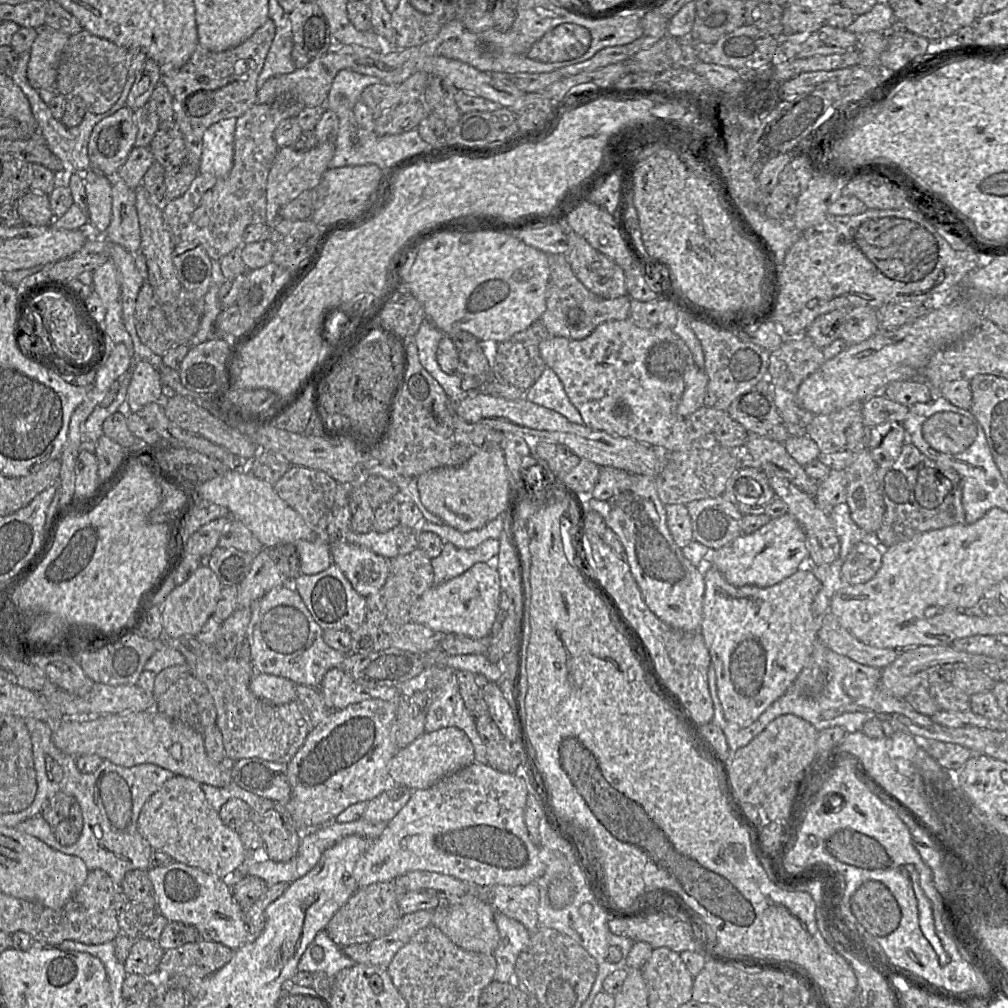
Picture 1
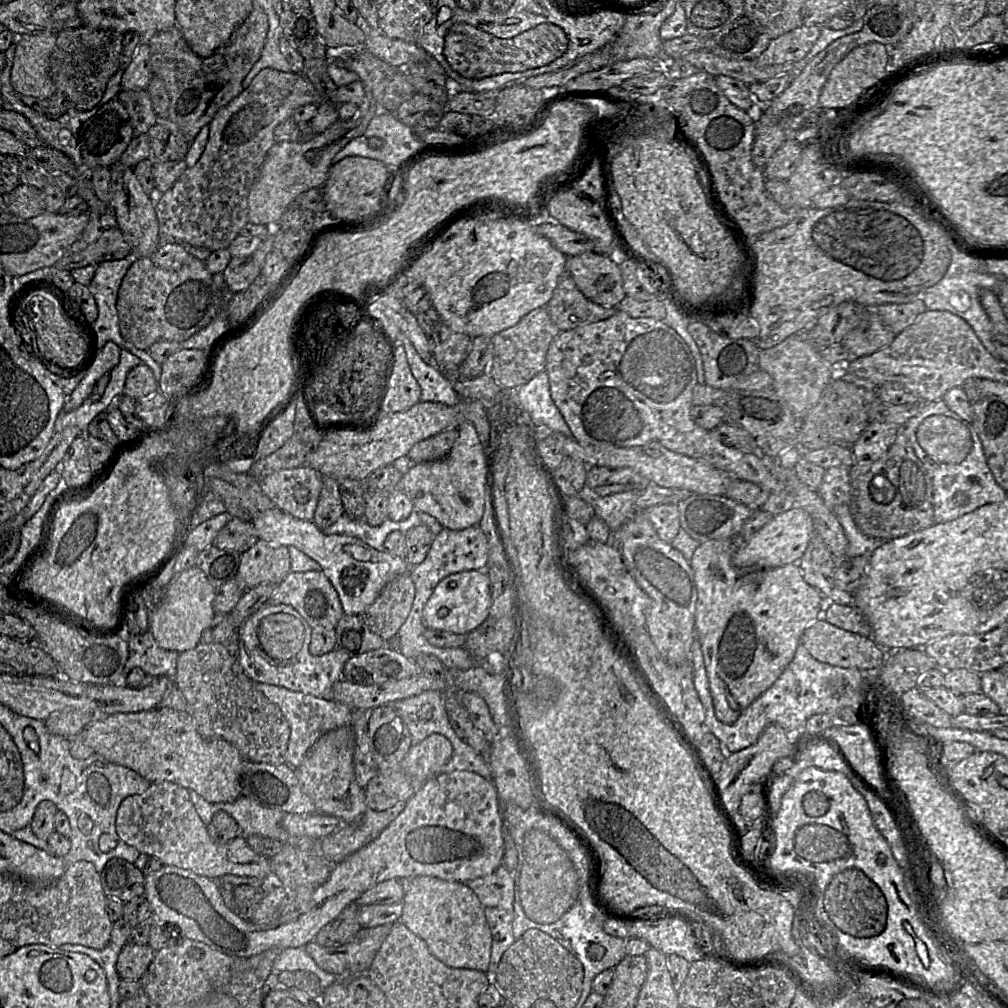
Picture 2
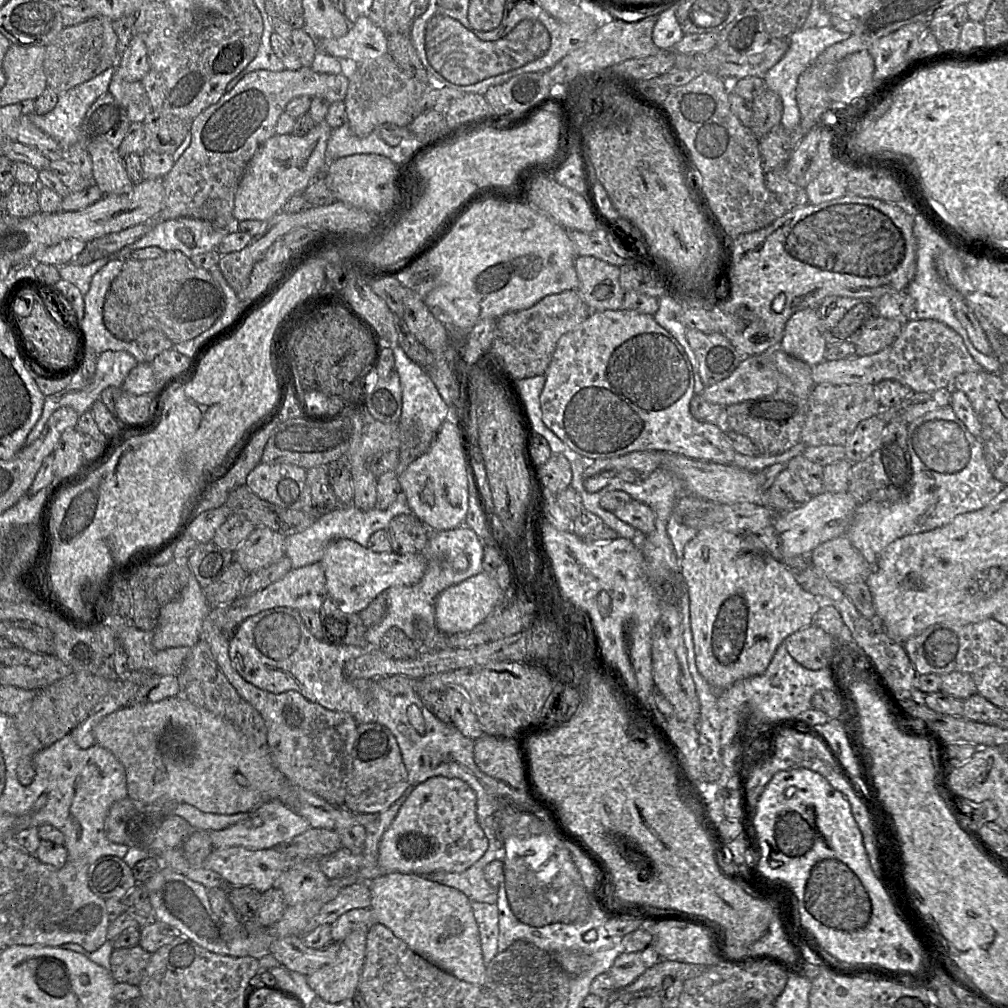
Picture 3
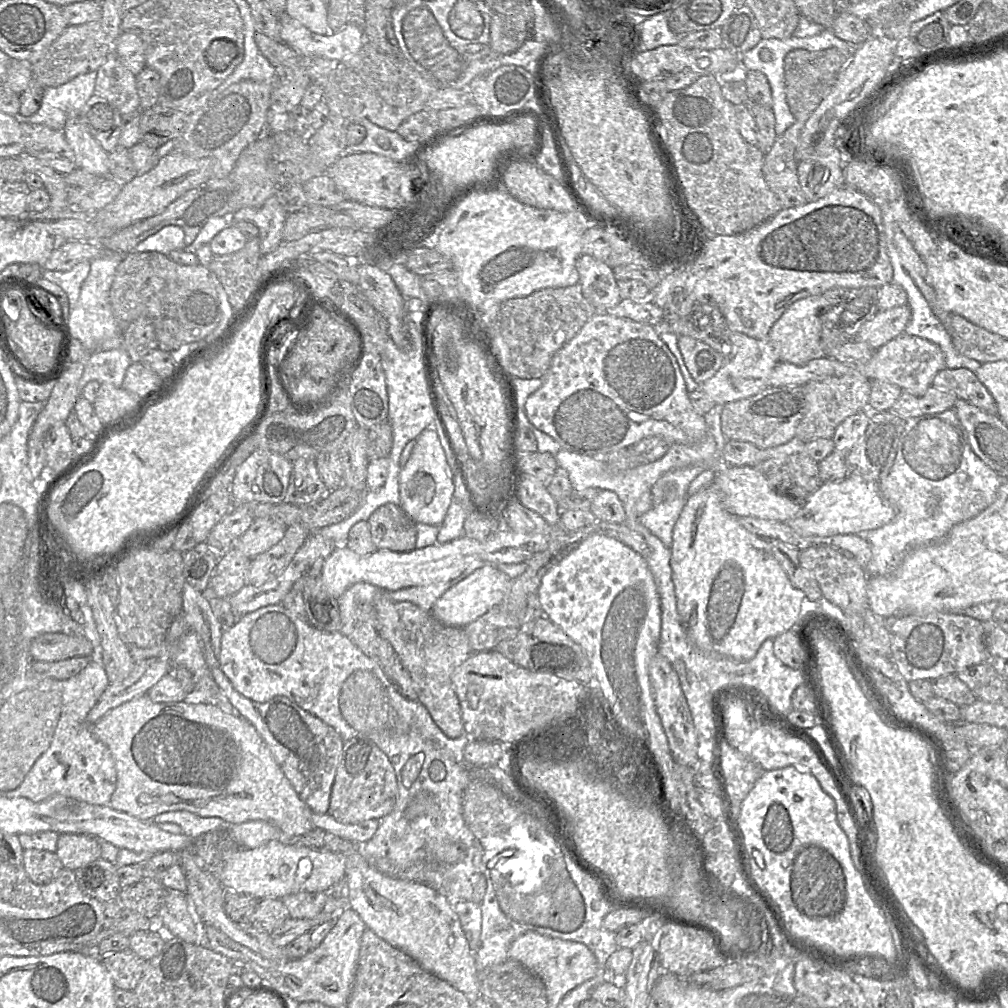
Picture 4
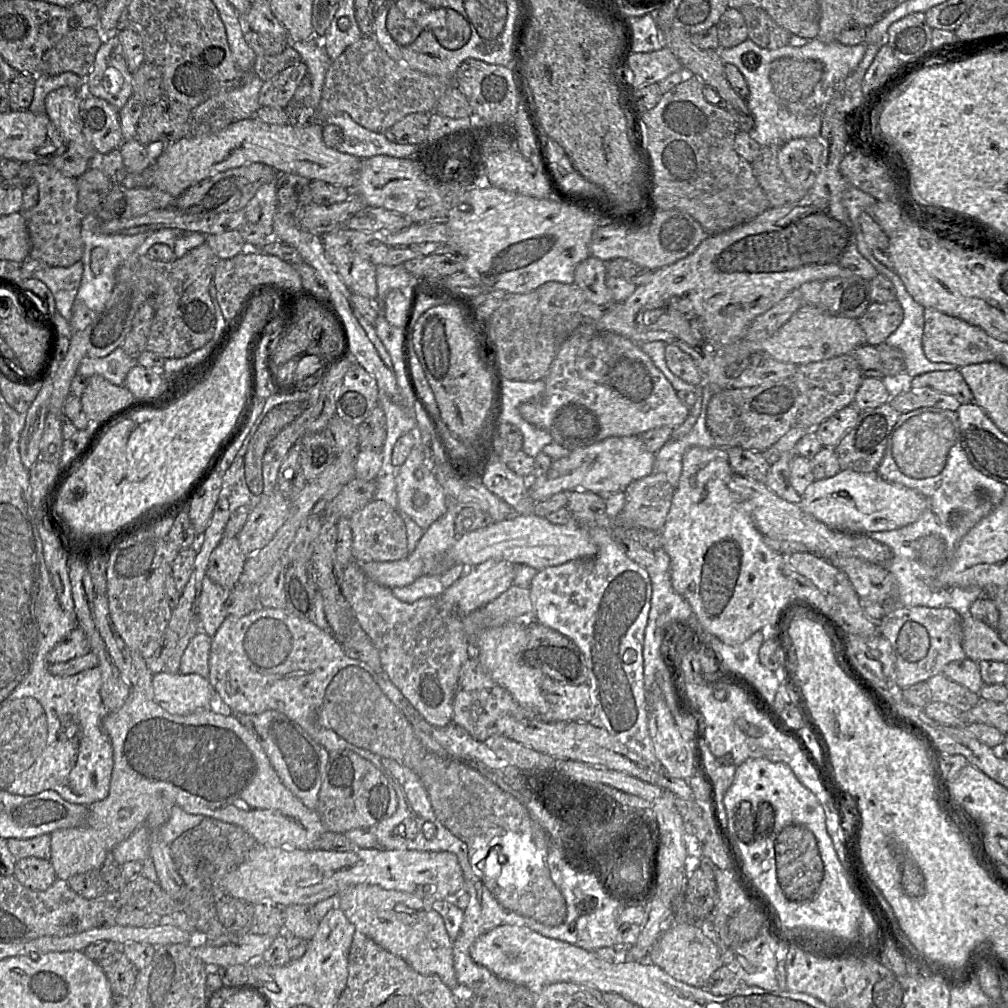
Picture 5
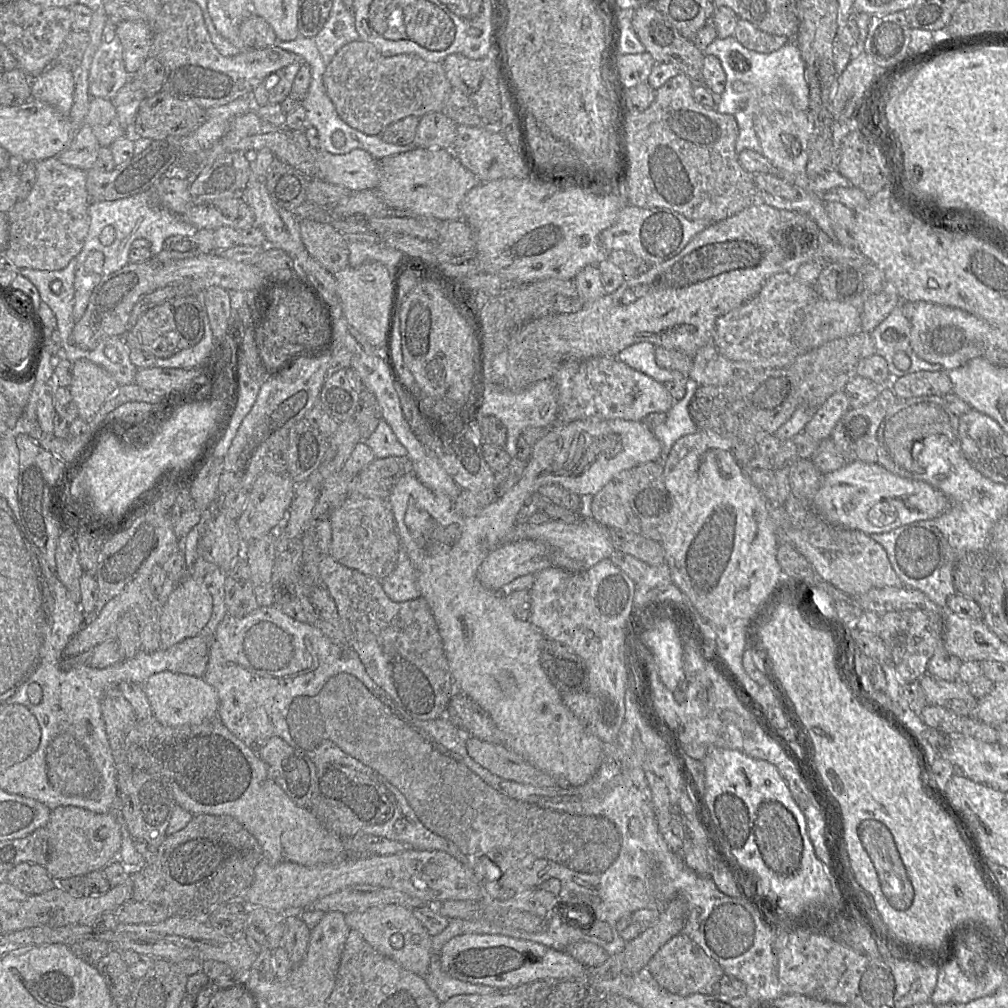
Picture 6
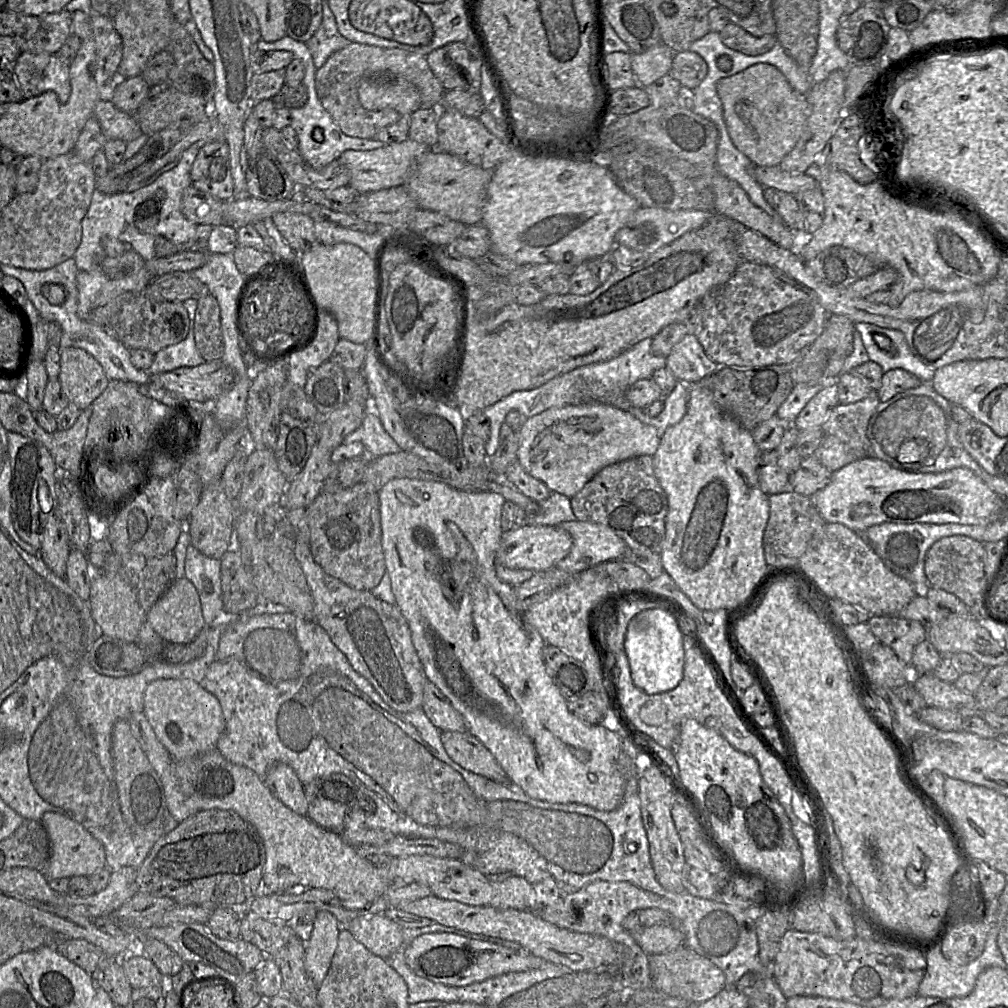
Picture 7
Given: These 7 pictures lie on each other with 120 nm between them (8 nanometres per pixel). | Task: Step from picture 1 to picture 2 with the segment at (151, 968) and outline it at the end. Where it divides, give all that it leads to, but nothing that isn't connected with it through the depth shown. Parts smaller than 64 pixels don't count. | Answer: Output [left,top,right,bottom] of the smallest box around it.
[116,943,155,981]

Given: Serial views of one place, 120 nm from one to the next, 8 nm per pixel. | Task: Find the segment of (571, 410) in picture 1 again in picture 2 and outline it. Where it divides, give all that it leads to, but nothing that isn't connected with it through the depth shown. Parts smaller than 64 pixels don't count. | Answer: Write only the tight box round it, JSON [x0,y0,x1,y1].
[509,370,571,436]

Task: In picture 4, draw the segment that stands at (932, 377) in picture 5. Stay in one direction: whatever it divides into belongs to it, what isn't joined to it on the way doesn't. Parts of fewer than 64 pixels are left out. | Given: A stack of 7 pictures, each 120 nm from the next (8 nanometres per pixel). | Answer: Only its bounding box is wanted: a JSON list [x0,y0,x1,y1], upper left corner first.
[932,368,997,415]

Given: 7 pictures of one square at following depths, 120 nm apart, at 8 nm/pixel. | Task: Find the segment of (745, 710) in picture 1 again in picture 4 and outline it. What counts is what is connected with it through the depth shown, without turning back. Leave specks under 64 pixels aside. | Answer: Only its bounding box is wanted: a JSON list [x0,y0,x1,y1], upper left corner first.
[670,484,807,661]

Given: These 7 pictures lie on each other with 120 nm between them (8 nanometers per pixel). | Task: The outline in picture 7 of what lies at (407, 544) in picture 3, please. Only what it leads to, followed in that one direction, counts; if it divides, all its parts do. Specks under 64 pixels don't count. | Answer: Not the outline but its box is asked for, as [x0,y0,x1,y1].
[305,481,386,591]

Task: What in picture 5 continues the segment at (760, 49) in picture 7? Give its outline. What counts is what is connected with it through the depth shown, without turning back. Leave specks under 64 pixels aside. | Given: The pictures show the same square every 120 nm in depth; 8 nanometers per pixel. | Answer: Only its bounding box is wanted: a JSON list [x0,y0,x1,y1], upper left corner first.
[739,5,790,50]

